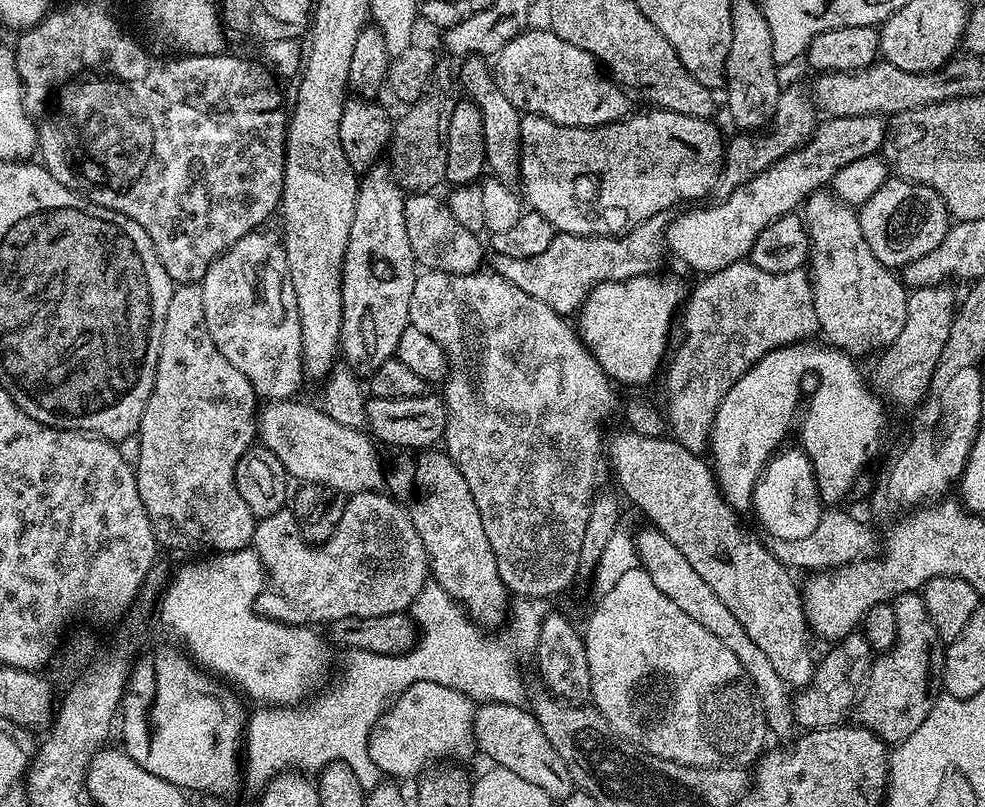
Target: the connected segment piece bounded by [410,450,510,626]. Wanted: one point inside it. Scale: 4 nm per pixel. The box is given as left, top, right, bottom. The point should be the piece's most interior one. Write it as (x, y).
(459, 557)

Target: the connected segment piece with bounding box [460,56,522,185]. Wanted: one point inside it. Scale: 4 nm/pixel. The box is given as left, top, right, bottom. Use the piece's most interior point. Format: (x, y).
(500, 119)

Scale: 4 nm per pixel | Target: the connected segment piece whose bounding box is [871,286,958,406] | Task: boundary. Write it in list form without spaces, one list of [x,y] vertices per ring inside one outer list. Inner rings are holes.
[[[933,286],[909,291],[902,334],[898,334],[892,345],[879,353],[880,361],[876,364],[876,373],[872,376],[873,381],[871,380],[875,391],[889,405],[911,403],[910,405],[916,406],[924,399],[928,383],[935,372],[935,364],[950,335],[953,315],[958,307],[958,296],[948,288],[951,287]]]

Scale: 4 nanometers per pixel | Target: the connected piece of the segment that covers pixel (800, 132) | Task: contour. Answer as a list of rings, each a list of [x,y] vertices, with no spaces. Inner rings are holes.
[[[785,87],[780,93],[776,103],[775,113],[770,121],[772,133],[767,132],[752,135],[748,132],[737,133],[732,140],[729,139],[725,147],[724,165],[721,168],[721,178],[718,188],[721,193],[727,194],[733,191],[738,185],[742,185],[752,176],[761,173],[774,162],[781,160],[787,152],[800,147],[806,140],[812,138],[812,133],[818,127],[817,109],[814,107],[814,100],[807,91],[800,88]],[[762,135],[762,136],[760,136]],[[751,136],[756,136],[752,138]]]

